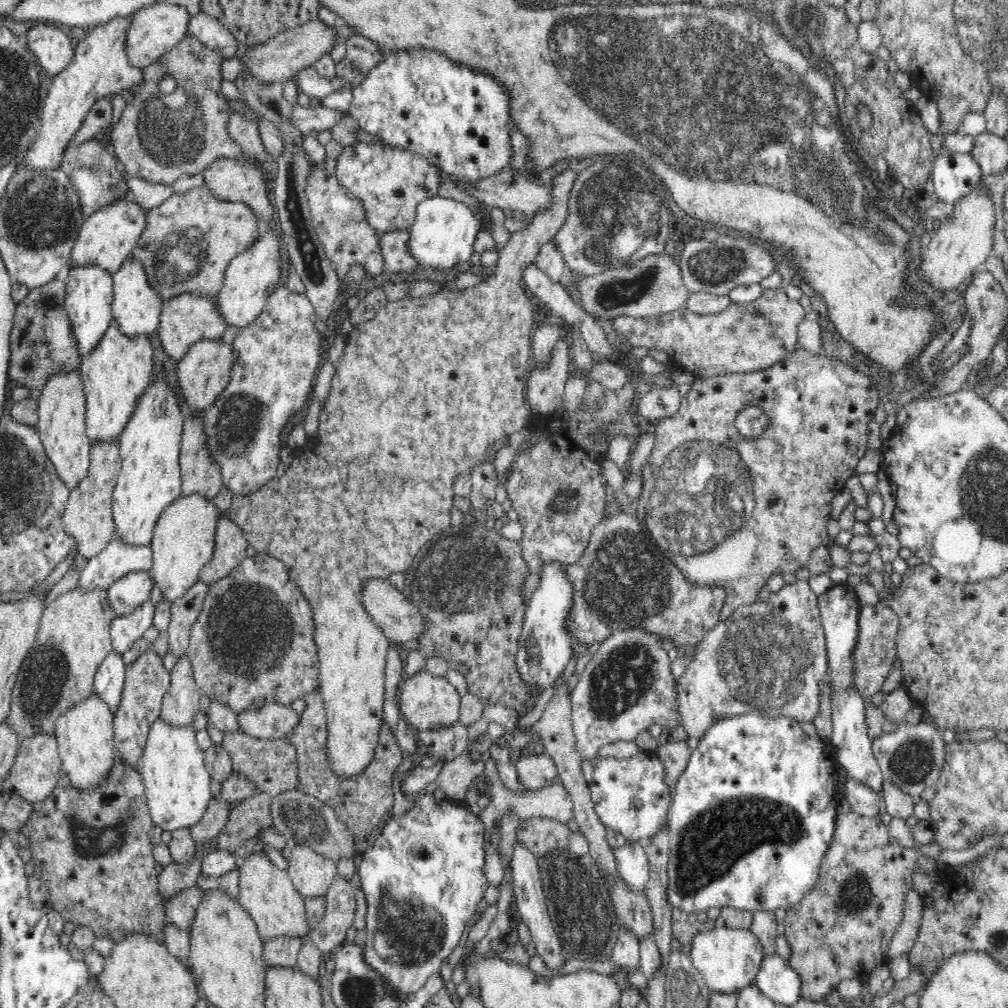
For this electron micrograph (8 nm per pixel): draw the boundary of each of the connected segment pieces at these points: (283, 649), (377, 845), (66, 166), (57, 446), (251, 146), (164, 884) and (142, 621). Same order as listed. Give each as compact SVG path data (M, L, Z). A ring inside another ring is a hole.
M261 551L251 558L246 557L220 582L209 584L202 614L192 626L186 655L191 661L200 692L218 699L236 714L257 709L264 701L276 701L288 707L294 700L318 689L312 609L300 589L293 584L286 565ZM200 620L208 620L208 626L200 624Z
M434 794L432 796L418 796L418 802L412 810L407 810L402 816L394 816L392 820L386 820L386 826L382 829L380 836L373 836L371 838L372 845L366 849L364 856L362 856L362 862L358 862L358 875L360 876L360 882L362 882L362 890L366 895L366 942L363 946L364 950L361 952L361 956L364 959L366 965L373 972L377 973L377 976L381 977L382 984L385 985L386 996L392 996L393 1000L398 1000L401 1004L408 1002L408 1000L426 984L428 978L432 974L436 974L440 971L440 966L446 961L446 958L450 956L453 950L460 944L460 939L468 922L472 916L474 916L476 908L480 902L484 900L486 889L489 887L487 878L484 872L484 823L478 820L465 800L436 800Z
M94 137L79 146L68 148L62 156L61 166L79 195L84 217L105 203L111 203L118 196L124 196L126 192L132 195L122 173L118 170L115 154L108 152L106 146L100 146Z
M65 371L64 373L53 374L42 388L42 394L38 400L37 414L39 417L36 426L40 432L40 439L48 459L54 464L60 479L72 490L88 474L89 457L92 440L87 436L86 429L86 398L81 373L76 371Z
M232 113L228 118L227 124L228 134L240 145L246 159L256 160L262 163L264 169L267 170L268 180L274 182L277 166L276 157L266 152L262 144L256 121L248 119L239 113Z
M212 837L204 843L196 844L195 853L187 863L171 861L168 866L163 866L164 869L159 874L159 893L164 900L172 900L186 888L196 886L204 856L215 848L217 839L218 837Z
M151 599L141 603L130 614L116 617L111 622L110 636L114 651L123 655L138 638L142 638L144 631L153 626L154 604Z

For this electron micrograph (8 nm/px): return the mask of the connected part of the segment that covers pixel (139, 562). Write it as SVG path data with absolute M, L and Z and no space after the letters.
M115 535L81 570L78 586L107 589L125 574L150 570L153 564L151 545L133 544Z

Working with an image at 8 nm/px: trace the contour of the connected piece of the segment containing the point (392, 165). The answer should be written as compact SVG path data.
M355 142L343 146L337 157L335 177L338 182L363 201L368 224L379 233L394 233L414 224L417 206L424 199L438 195L441 167L407 147L368 145Z

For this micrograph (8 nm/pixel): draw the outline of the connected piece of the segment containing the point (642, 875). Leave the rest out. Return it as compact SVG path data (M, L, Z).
M631 841L613 852L617 862L617 871L621 878L638 891L645 891L649 882L649 860L645 844Z

